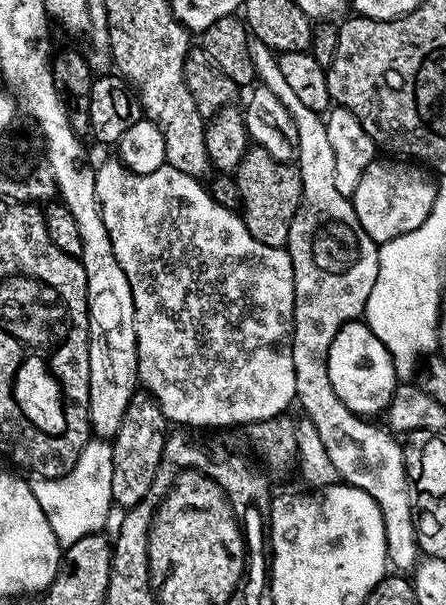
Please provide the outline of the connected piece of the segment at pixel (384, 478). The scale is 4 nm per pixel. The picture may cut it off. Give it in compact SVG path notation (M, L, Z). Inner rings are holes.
M256 41L250 42L249 52L251 53L251 61L253 67L257 71L257 79L271 91L283 103L287 110L293 115L295 129L298 130L298 151L295 160L297 172L301 174L301 204L297 210L297 215L291 221L291 233L289 234L289 242L287 250L291 261L293 262L293 276L295 277L295 305L293 306L293 360L295 361L295 389L297 390L296 402L301 403L304 414L312 421L316 429L318 429L319 437L322 438L323 445L326 446L327 457L329 458L330 466L334 472L337 471L342 480L348 483L350 487L358 487L363 489L363 493L367 493L379 505L379 513L383 513L383 525L385 526L385 536L387 537L387 557L389 558L389 567L397 573L409 573L416 568L417 564L423 558L421 546L417 544L417 520L413 514L413 497L409 485L409 478L405 472L405 452L402 444L397 444L392 434L384 426L378 425L376 422L370 421L368 418L355 415L349 408L344 407L339 401L339 397L335 393L335 389L331 385L331 377L327 373L327 357L331 349L331 341L335 341L335 333L339 333L339 329L343 325L360 320L365 313L367 305L367 297L371 297L371 289L375 285L375 277L379 273L379 253L377 252L378 244L370 235L363 229L363 225L359 225L359 217L355 217L355 209L353 208L353 200L348 195L339 193L339 189L335 185L335 152L331 150L331 141L327 137L327 129L325 128L325 119L320 114L311 109L307 109L307 105L303 105L303 101L299 101L299 97L295 97L295 92L291 90L291 85L287 85L287 81L283 78L283 73L279 73L279 65L277 64L277 55L269 50L267 45Z

